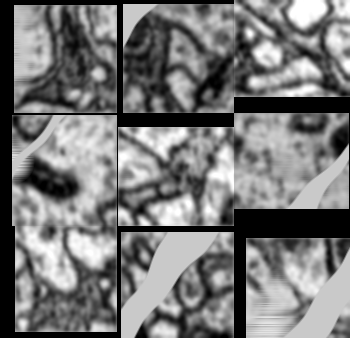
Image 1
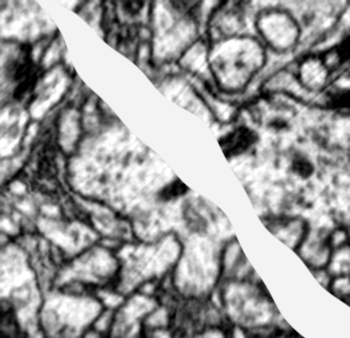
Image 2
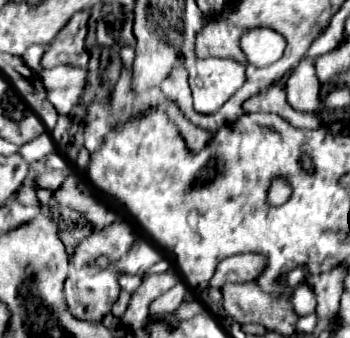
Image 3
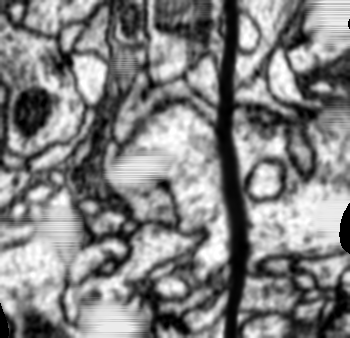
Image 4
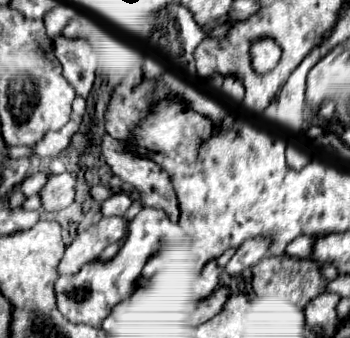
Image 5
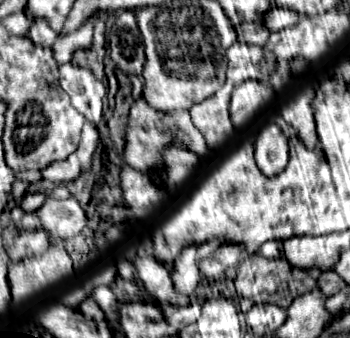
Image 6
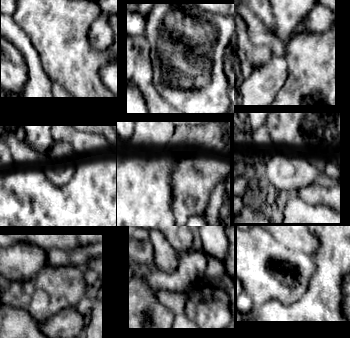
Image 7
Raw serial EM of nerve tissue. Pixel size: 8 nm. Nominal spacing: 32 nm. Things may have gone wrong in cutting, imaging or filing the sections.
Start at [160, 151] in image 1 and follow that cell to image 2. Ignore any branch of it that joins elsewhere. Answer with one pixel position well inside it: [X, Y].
[71, 238]

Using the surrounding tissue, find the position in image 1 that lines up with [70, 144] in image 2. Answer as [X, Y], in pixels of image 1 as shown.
[49, 26]

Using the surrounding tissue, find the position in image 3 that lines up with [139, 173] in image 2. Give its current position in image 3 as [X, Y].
[150, 171]

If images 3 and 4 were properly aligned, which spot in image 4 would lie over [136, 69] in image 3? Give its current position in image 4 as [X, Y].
[151, 63]

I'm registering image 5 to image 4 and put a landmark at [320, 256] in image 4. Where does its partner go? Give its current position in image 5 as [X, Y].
[346, 231]

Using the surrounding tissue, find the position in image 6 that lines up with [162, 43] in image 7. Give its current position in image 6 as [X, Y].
[214, 46]

